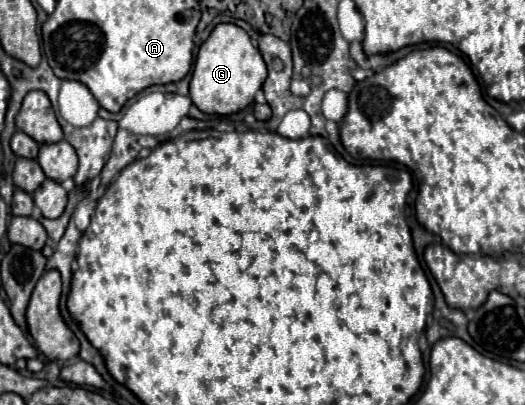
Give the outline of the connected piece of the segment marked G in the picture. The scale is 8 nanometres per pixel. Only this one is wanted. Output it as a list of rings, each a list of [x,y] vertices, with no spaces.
[[[220,23],[198,49],[190,79],[190,99],[202,113],[230,115],[254,101],[256,91],[264,83],[264,75],[266,63],[260,59],[260,51],[252,45],[250,35],[234,23]]]

